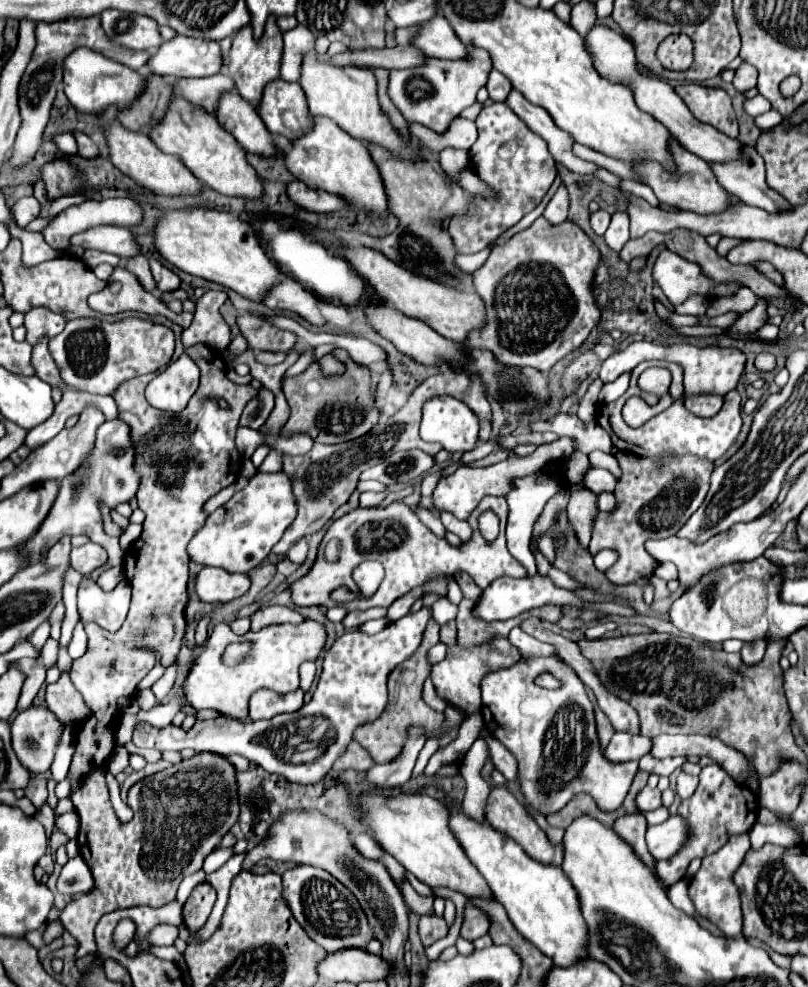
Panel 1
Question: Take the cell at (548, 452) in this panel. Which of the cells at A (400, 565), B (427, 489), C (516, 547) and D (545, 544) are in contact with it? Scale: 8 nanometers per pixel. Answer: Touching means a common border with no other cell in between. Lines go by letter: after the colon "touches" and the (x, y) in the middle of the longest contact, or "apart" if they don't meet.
A: touches (481, 499)
B: touches (435, 487)
C: touches (521, 476)
D: apart

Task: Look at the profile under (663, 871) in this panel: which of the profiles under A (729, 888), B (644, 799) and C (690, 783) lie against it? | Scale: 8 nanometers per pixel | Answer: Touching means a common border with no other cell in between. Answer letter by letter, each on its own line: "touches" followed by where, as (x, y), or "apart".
A: touches (725, 843)
B: apart
C: touches (694, 790)

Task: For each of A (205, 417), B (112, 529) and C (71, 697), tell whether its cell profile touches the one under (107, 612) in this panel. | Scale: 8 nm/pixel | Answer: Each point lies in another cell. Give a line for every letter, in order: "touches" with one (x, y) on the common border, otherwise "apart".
A: touches (126, 614)
B: apart
C: apart

